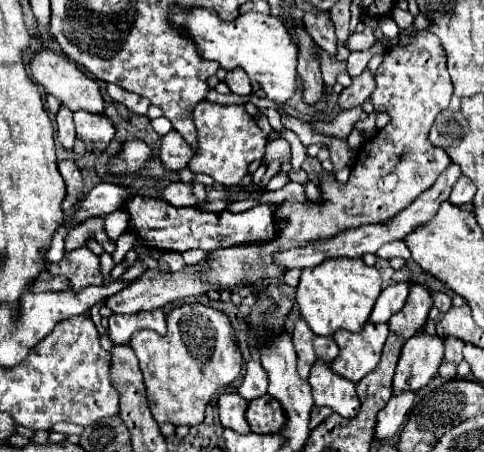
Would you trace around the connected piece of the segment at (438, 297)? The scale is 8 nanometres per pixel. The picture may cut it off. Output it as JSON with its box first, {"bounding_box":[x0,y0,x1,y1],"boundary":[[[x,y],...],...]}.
{"bounding_box":[434,292,452,314],"boundary":[[[434,292],[434,306],[444,314],[444,312],[448,312],[452,308],[452,298],[448,294],[444,294],[444,292]]]}

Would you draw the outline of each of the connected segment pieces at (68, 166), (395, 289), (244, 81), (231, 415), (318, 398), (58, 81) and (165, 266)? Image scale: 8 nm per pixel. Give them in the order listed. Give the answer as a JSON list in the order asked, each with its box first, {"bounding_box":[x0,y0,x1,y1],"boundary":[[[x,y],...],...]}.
[{"bounding_box":[58,160,84,208],"boundary":[[[62,160],[58,164],[58,170],[66,182],[66,200],[62,202],[64,208],[72,208],[80,198],[82,198],[82,190],[84,190],[84,176],[78,170],[74,160]]]},{"bounding_box":[370,284,410,324],"boundary":[[[396,284],[396,286],[386,286],[382,290],[382,294],[376,300],[376,306],[370,314],[370,322],[372,324],[384,324],[390,320],[392,314],[396,314],[404,304],[406,304],[406,296],[408,296],[408,286],[410,284]]]},{"bounding_box":[226,68,252,96],"boundary":[[[234,68],[226,74],[226,84],[230,86],[230,90],[234,94],[240,94],[240,96],[248,96],[252,92],[252,84],[248,80],[248,76],[244,74],[242,68]]]},{"bounding_box":[218,392,250,434],"boundary":[[[238,392],[220,394],[218,412],[220,412],[222,426],[232,428],[232,430],[236,430],[240,434],[248,434],[250,426],[246,422],[246,408],[248,408],[248,400],[242,398]]]},{"bounding_box":[308,362,360,418],"boundary":[[[314,362],[308,382],[316,406],[328,406],[344,418],[354,418],[358,414],[360,400],[356,396],[356,384],[334,374],[326,362]]]},{"bounding_box":[30,52,104,114],"boundary":[[[42,52],[38,54],[32,64],[30,64],[32,76],[34,80],[44,88],[46,94],[52,94],[54,98],[58,98],[60,104],[64,104],[66,108],[70,108],[72,112],[76,110],[84,110],[90,114],[104,114],[104,98],[100,94],[100,88],[96,84],[96,80],[92,80],[90,76],[86,76],[74,62],[70,62],[68,58],[62,58],[54,52]]]},{"bounding_box":[158,252,184,272],"boundary":[[[164,252],[158,260],[160,264],[160,270],[162,272],[178,272],[184,268],[184,260],[182,260],[182,254],[178,252]]]}]

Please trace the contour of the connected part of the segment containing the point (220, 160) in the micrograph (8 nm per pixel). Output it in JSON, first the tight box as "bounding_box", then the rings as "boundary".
{"bounding_box":[188,100,266,186],"boundary":[[[202,100],[196,104],[192,118],[198,132],[198,152],[188,162],[188,168],[194,174],[204,172],[224,186],[234,186],[242,182],[242,178],[248,174],[248,166],[254,160],[264,158],[266,136],[258,128],[256,120],[244,110],[244,106],[238,104],[222,106],[222,104]]]}

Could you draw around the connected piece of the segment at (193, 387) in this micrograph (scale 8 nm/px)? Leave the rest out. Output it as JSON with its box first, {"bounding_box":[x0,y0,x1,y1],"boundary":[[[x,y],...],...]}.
{"bounding_box":[130,304,242,426],"boundary":[[[182,304],[168,312],[168,334],[158,336],[152,330],[140,330],[132,336],[130,348],[136,352],[152,416],[158,424],[170,422],[174,426],[198,426],[204,422],[204,412],[214,392],[232,384],[242,368],[242,352],[234,340],[234,328],[228,316],[204,304]]]}

